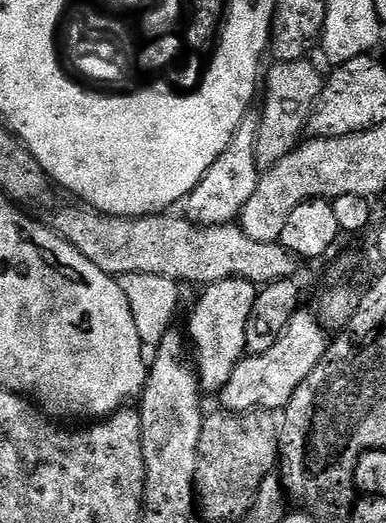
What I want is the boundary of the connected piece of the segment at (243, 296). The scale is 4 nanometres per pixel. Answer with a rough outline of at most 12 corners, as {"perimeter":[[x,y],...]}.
{"perimeter":[[256,285],[202,289],[187,320],[193,371],[218,394],[244,359]]}

